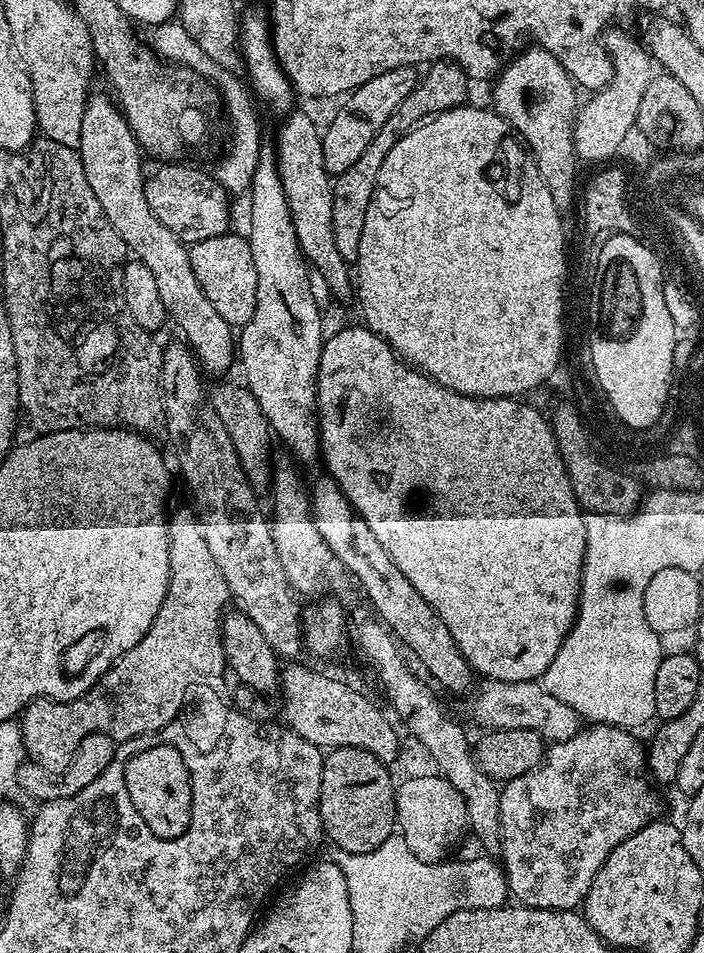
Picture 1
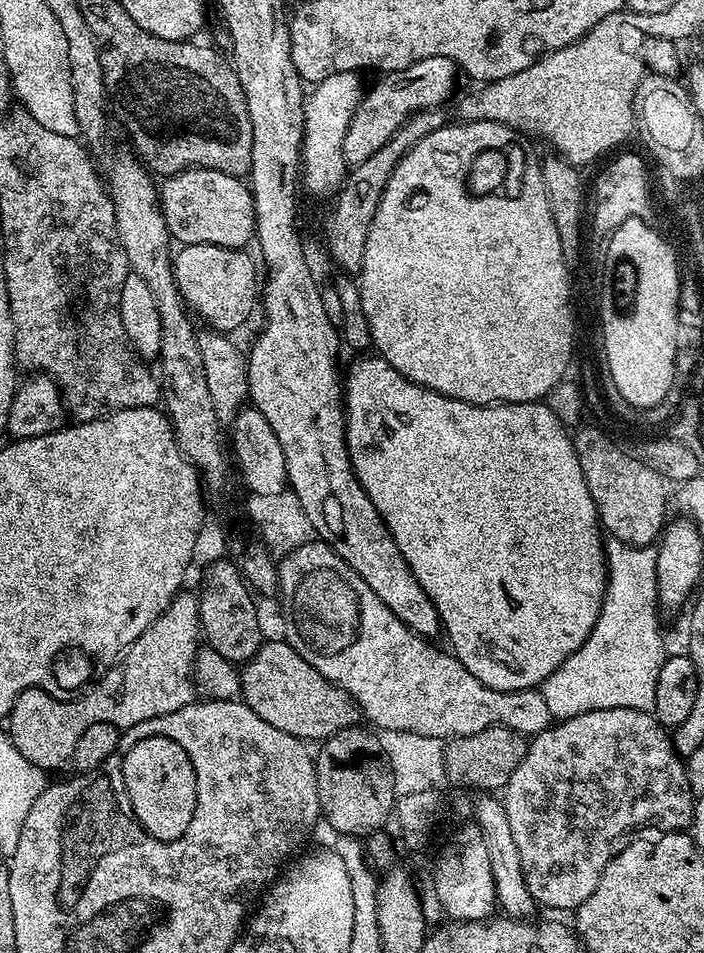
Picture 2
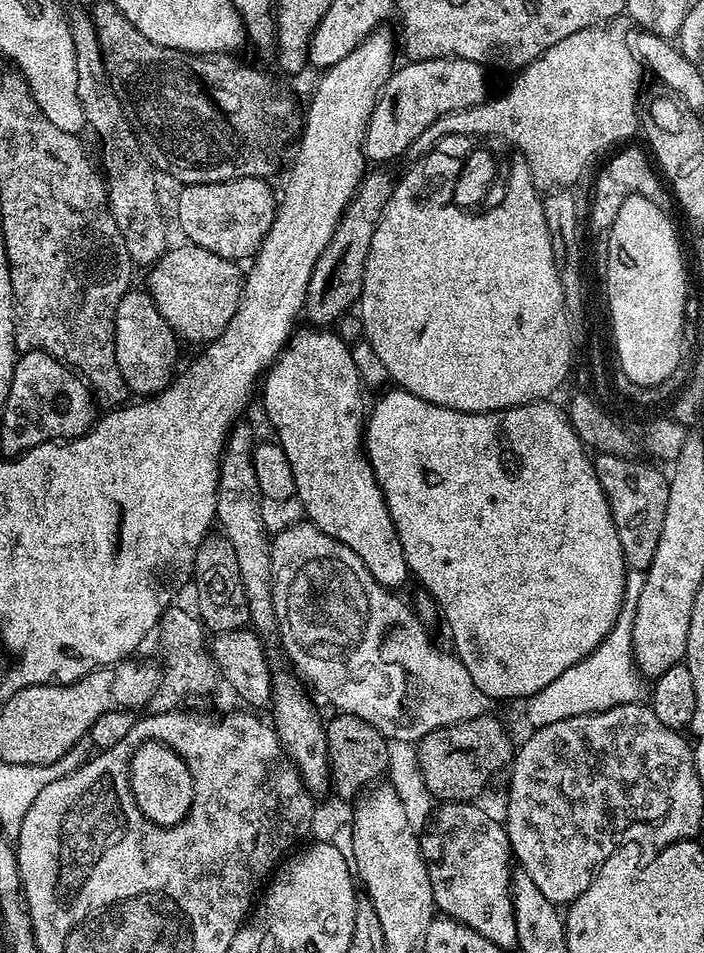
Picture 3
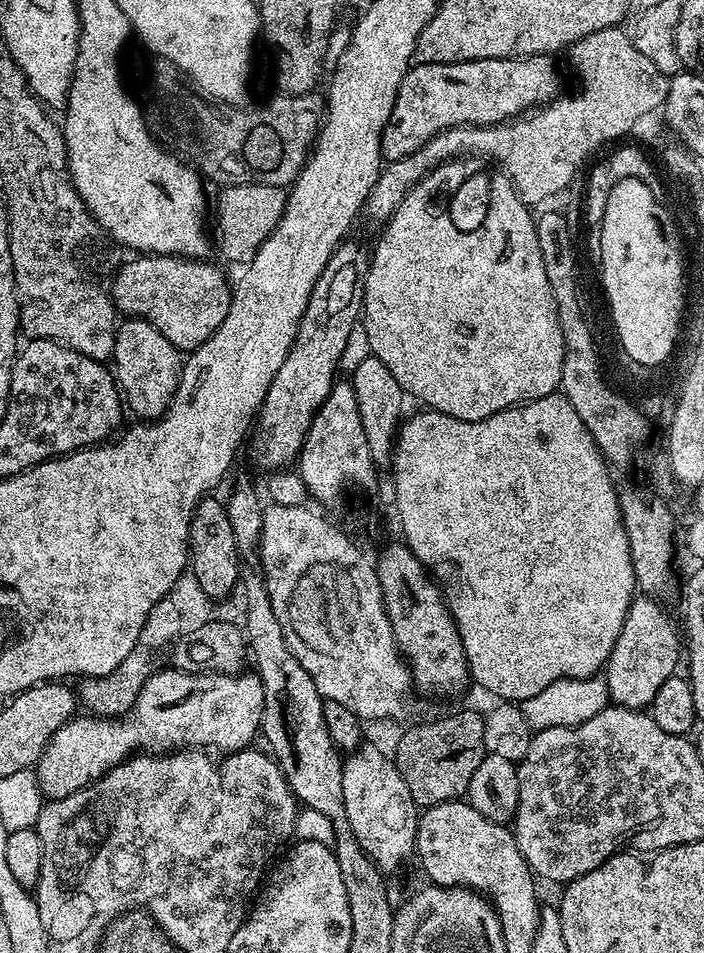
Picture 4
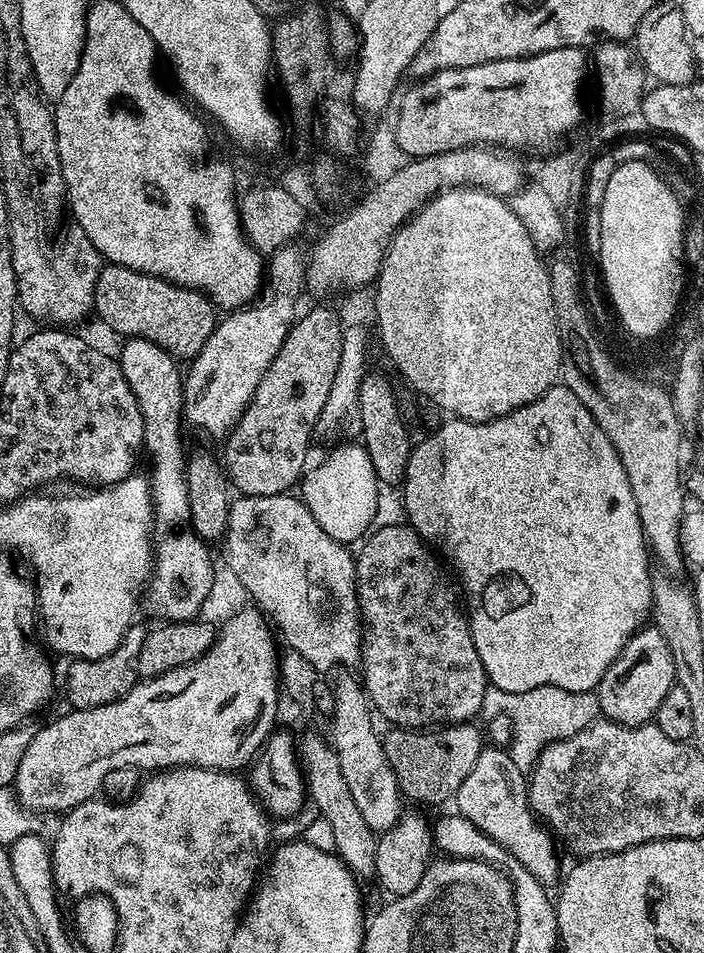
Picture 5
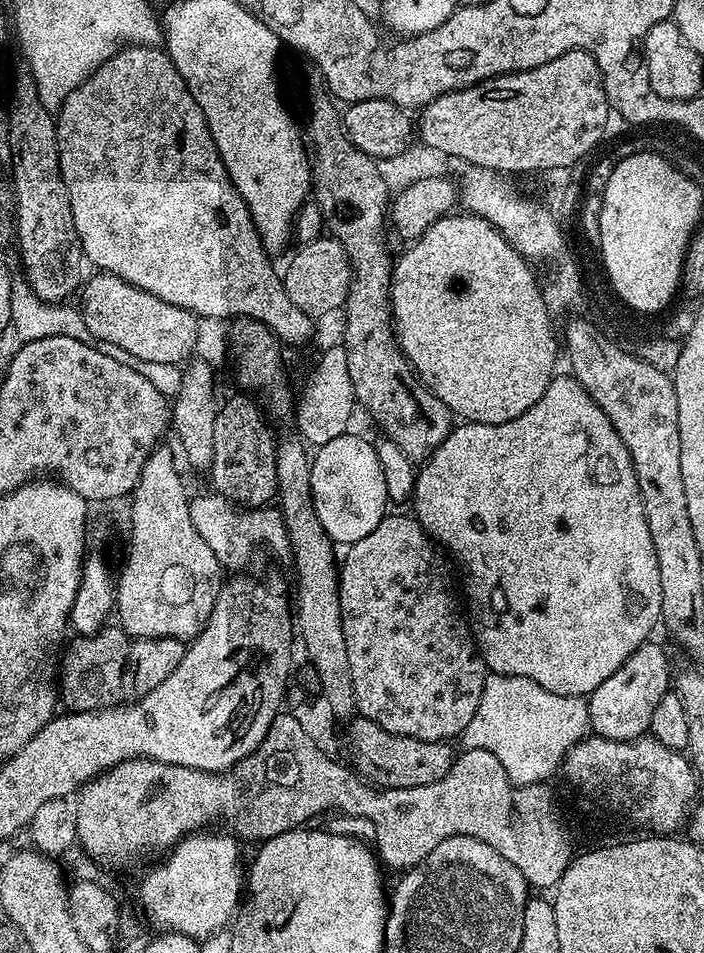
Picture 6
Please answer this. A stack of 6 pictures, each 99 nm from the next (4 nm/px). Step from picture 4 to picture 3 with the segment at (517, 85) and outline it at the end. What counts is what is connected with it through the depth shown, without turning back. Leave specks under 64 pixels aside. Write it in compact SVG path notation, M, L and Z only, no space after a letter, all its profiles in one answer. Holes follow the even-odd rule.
M454 56L433 60L413 60L393 71L392 77L376 99L370 122L364 135L364 159L376 166L384 166L387 160L403 157L410 142L426 130L440 116L454 110L478 106L490 95L485 65L469 60L457 60Z

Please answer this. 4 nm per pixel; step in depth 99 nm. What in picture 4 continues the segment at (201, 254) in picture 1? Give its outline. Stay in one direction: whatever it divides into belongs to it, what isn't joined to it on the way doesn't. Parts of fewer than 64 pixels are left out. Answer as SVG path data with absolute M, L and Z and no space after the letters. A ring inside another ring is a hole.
M140 254L136 260L128 260L119 265L116 275L112 277L110 295L117 313L128 318L150 322L182 354L191 354L196 351L202 342L206 342L222 326L222 318L226 318L226 310L230 310L233 285L228 284L224 272L220 268L211 268L208 262L197 262L179 256L153 256Z

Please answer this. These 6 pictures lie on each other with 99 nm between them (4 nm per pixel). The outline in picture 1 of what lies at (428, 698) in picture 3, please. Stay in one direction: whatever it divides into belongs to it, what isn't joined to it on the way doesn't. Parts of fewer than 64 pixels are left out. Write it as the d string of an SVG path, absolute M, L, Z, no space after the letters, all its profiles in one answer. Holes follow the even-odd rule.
M501 680L483 681L484 685L480 689L477 687L476 701L472 704L472 716L481 724L481 729L495 730L534 730L540 735L545 742L555 742L565 740L566 738L574 738L574 734L579 732L582 727L580 716L574 710L570 710L570 706L566 706L566 702L558 702L558 698L554 698L554 694L547 692L543 683L535 680L527 680L526 682L502 682Z

